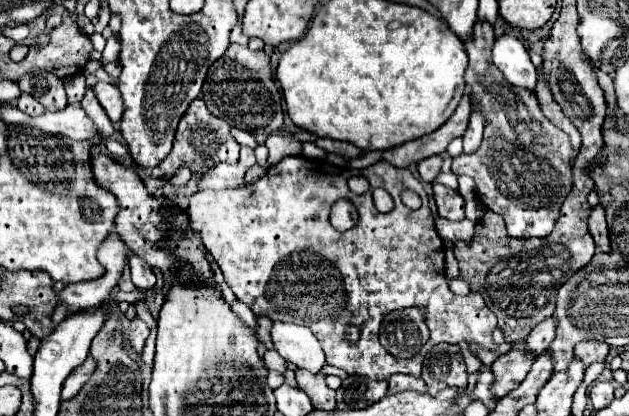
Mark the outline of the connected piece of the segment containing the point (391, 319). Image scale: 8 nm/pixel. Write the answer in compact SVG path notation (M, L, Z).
M420 308L394 310L384 316L380 326L380 342L392 356L416 356L426 340L428 328L424 324L424 312Z

